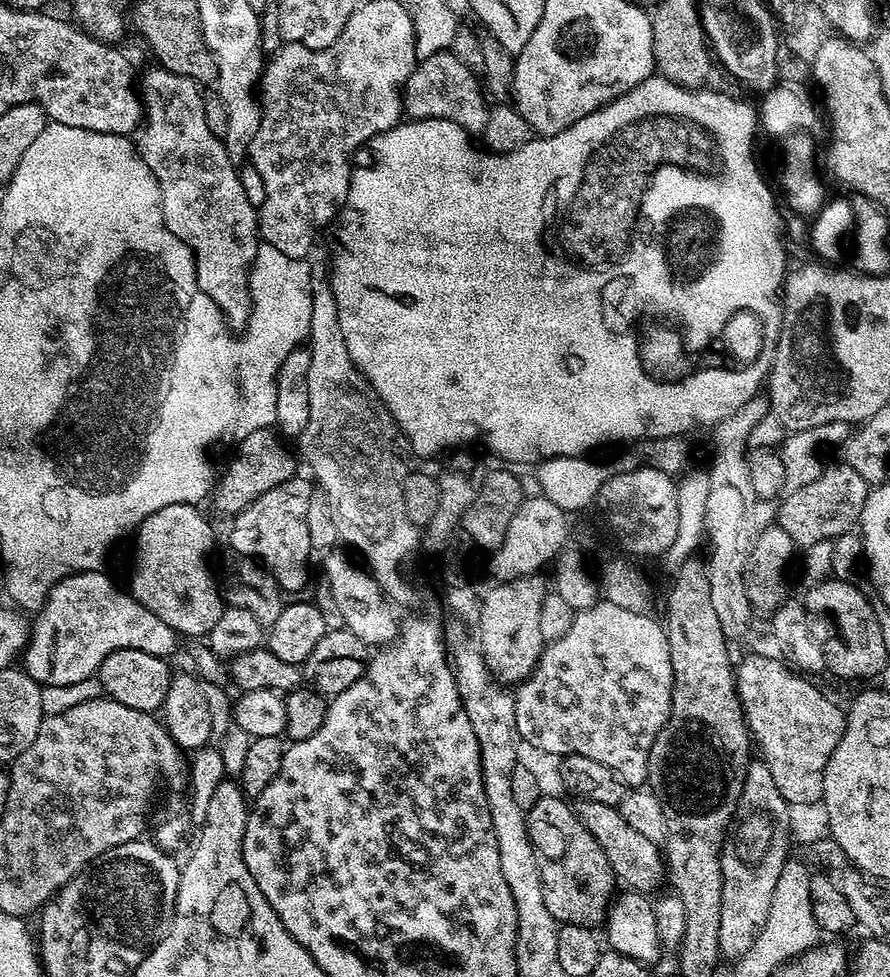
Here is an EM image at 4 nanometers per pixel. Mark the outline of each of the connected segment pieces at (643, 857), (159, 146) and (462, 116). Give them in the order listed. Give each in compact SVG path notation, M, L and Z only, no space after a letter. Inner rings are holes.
M585 799L584 805L579 805L578 815L590 834L596 836L596 841L608 859L608 865L621 881L624 880L631 889L651 893L652 888L660 884L660 879L666 876L666 860L659 852L658 844L651 841L644 833L639 833L624 816L615 803L604 803L598 800Z
M155 67L138 84L142 97L139 154L156 179L164 225L196 257L200 288L220 307L233 329L243 329L252 314L248 273L258 251L257 205L246 198L237 165L228 157L229 149L208 125L201 85L189 76Z
M452 50L440 51L421 59L404 83L403 111L412 118L453 120L455 124L468 129L469 133L483 133L489 105L484 104L485 93L481 81L480 84L476 81L476 76L470 69L470 64Z

